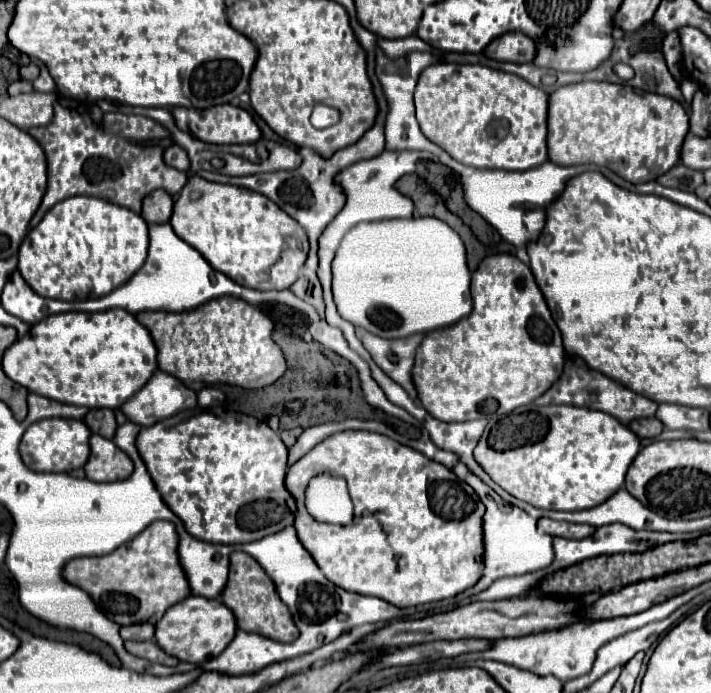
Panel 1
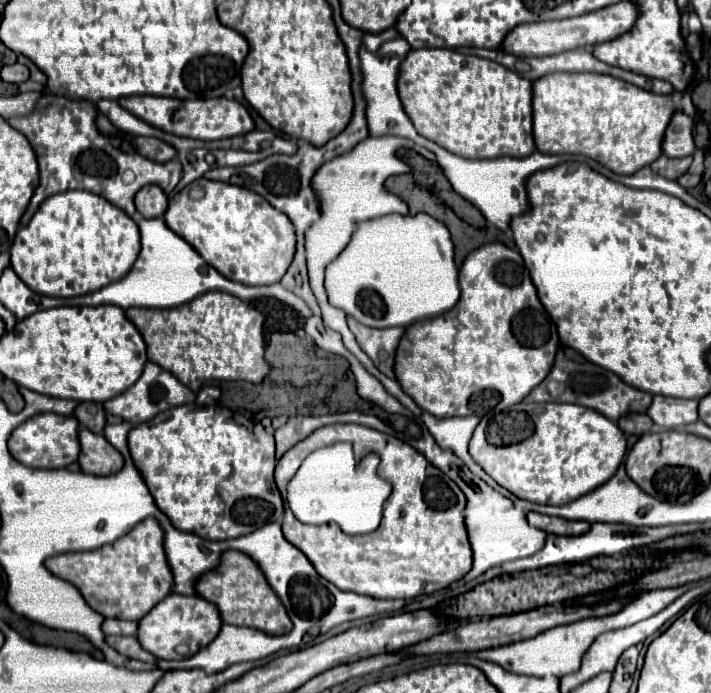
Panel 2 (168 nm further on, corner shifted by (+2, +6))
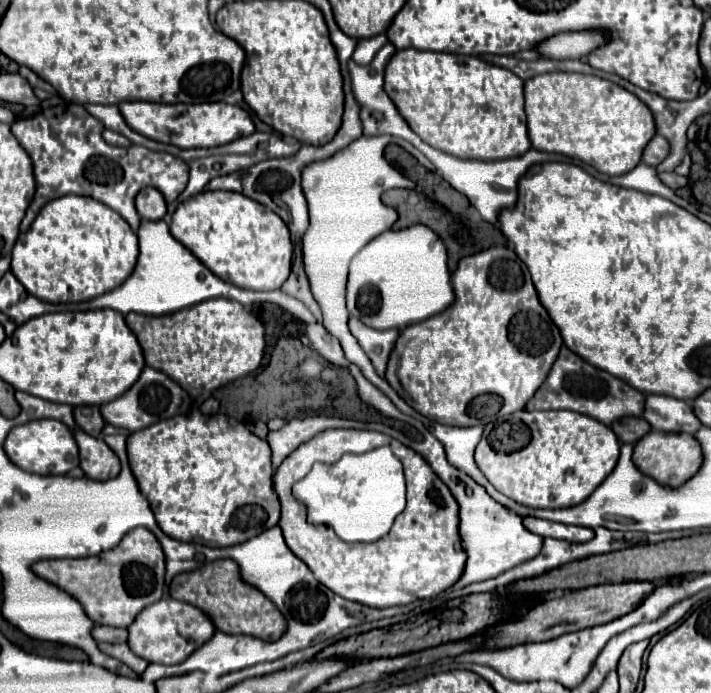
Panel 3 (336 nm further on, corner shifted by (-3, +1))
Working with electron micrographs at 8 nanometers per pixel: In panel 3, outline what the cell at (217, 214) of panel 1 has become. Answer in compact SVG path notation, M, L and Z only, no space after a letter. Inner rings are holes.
M202 192L172 214L170 234L220 280L250 290L276 290L290 274L292 242L282 218L234 192Z

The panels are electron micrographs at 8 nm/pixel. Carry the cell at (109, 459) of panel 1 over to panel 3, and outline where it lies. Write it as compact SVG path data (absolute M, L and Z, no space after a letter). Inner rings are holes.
M74 430L74 440L80 448L80 468L92 480L110 480L120 472L118 456L106 446L102 438Z

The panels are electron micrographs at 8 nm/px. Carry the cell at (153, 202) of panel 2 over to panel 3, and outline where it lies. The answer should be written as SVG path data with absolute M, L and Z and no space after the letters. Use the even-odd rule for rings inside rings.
M144 188L136 196L136 210L144 220L162 220L166 214L164 196L156 188Z

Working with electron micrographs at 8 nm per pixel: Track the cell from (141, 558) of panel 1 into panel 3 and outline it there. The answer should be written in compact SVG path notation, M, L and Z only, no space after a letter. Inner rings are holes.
M146 528L130 530L116 548L104 554L76 560L40 560L32 564L32 572L76 598L92 622L116 628L128 628L126 622L132 624L142 608L164 596L164 552Z

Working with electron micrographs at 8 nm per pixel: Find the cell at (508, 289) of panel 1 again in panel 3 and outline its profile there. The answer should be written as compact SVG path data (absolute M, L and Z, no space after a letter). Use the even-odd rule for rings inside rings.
M492 246L462 258L452 274L452 288L456 296L452 306L424 322L406 326L396 340L396 376L402 386L400 390L404 390L402 396L416 412L438 424L474 426L476 420L486 424L494 418L508 418L508 414L526 406L548 376L562 346L560 332L540 304L532 280L526 278L524 264L508 246Z

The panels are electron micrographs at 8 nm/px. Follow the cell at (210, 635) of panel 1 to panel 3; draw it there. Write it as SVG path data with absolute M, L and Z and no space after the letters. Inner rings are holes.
M162 598L160 602L144 608L128 626L128 646L134 654L146 658L148 662L180 664L208 638L212 638L214 630L214 624L196 606L178 602L174 598Z

